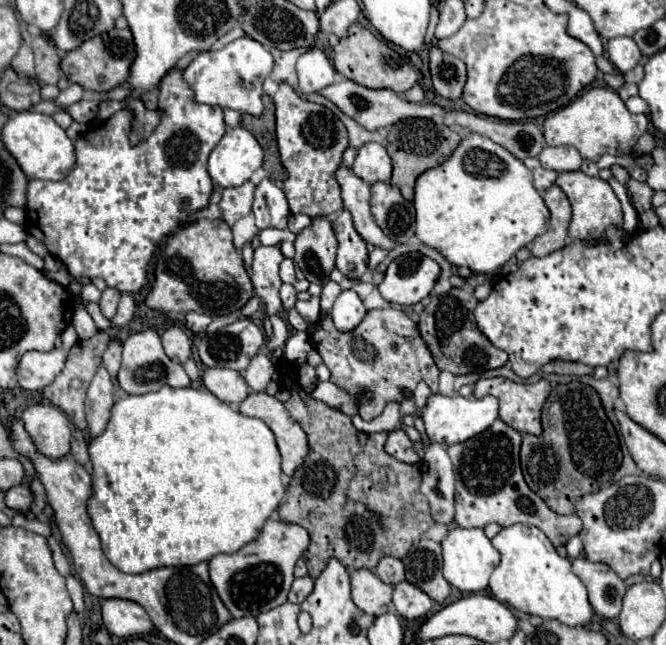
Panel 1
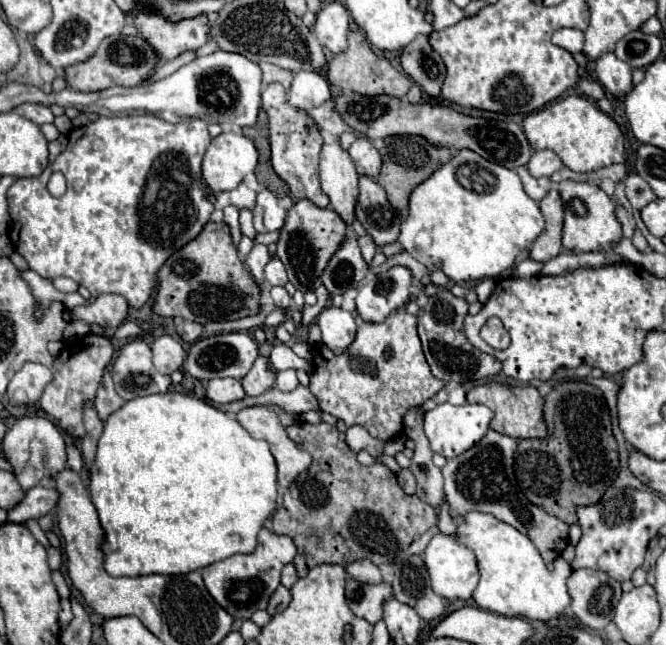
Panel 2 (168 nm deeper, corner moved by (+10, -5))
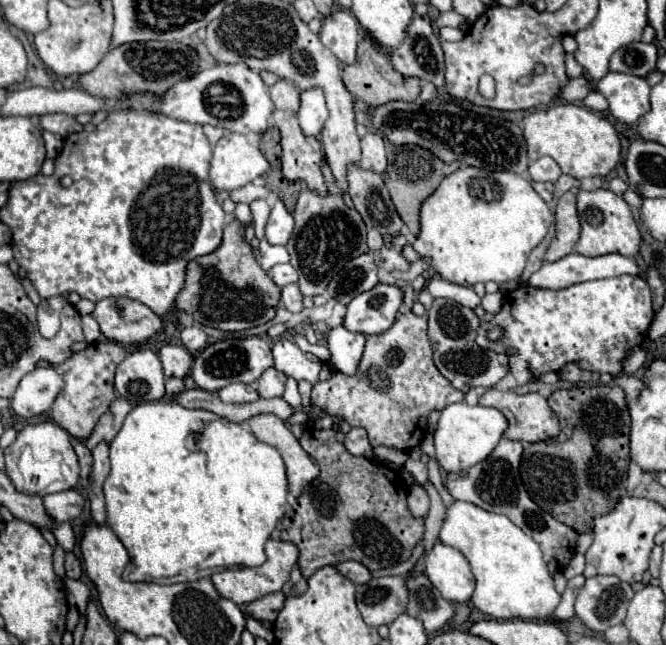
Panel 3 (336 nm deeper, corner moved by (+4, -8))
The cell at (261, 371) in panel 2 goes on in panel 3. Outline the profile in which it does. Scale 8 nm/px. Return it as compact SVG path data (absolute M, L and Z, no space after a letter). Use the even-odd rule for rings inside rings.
M267 368L261 378L257 380L255 388L259 392L261 398L275 398L275 396L281 396L283 394L283 388L285 388L285 380L287 376L275 368Z

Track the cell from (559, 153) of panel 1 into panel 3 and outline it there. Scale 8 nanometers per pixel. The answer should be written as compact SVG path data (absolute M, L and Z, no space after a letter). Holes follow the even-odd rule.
M543 156L529 164L529 176L537 182L555 182L561 176L561 168L551 156Z

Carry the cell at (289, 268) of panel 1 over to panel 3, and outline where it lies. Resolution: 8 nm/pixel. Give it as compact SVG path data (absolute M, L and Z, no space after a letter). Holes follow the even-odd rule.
M275 264L275 266L271 268L269 276L273 278L273 282L275 282L279 288L283 288L283 286L287 286L287 284L291 284L291 282L297 282L297 272L295 272L295 268L293 268L291 264Z

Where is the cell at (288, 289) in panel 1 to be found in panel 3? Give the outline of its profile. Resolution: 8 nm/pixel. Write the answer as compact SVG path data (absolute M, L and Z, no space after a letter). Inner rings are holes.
M289 284L289 286L281 288L281 304L283 304L285 310L289 310L289 312L301 312L303 310L301 300L303 300L303 296L301 296L297 284Z

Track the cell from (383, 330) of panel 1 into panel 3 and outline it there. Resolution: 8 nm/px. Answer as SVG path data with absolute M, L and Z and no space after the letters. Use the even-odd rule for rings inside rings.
M413 312L399 314L395 324L387 332L367 336L365 352L355 376L347 378L343 372L333 372L329 380L317 382L311 392L311 404L327 412L329 416L345 418L351 428L365 428L373 446L383 444L397 450L411 450L423 440L423 434L427 430L427 416L431 410L443 410L447 404L463 402L463 398L465 394L455 390L449 380L443 380L441 372L433 364L433 352L427 338L427 316L415 316Z

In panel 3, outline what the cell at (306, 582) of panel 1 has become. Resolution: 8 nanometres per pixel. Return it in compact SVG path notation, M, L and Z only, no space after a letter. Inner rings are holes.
M275 592L275 594L267 594L263 596L263 600L257 600L255 604L247 606L247 612L255 618L255 620L269 620L275 622L277 614L281 612L285 604L285 594L283 592Z

